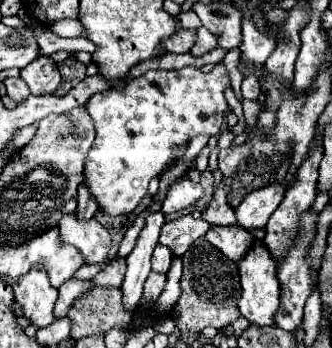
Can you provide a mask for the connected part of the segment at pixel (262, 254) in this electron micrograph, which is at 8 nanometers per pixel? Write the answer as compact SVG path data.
M254 240L250 252L246 252L246 258L242 258L238 262L238 272L240 272L240 286L242 286L242 294L238 300L238 310L240 314L256 326L274 326L272 318L274 312L280 306L280 284L276 278L276 268L274 268L274 260L266 248L266 244L262 240Z

